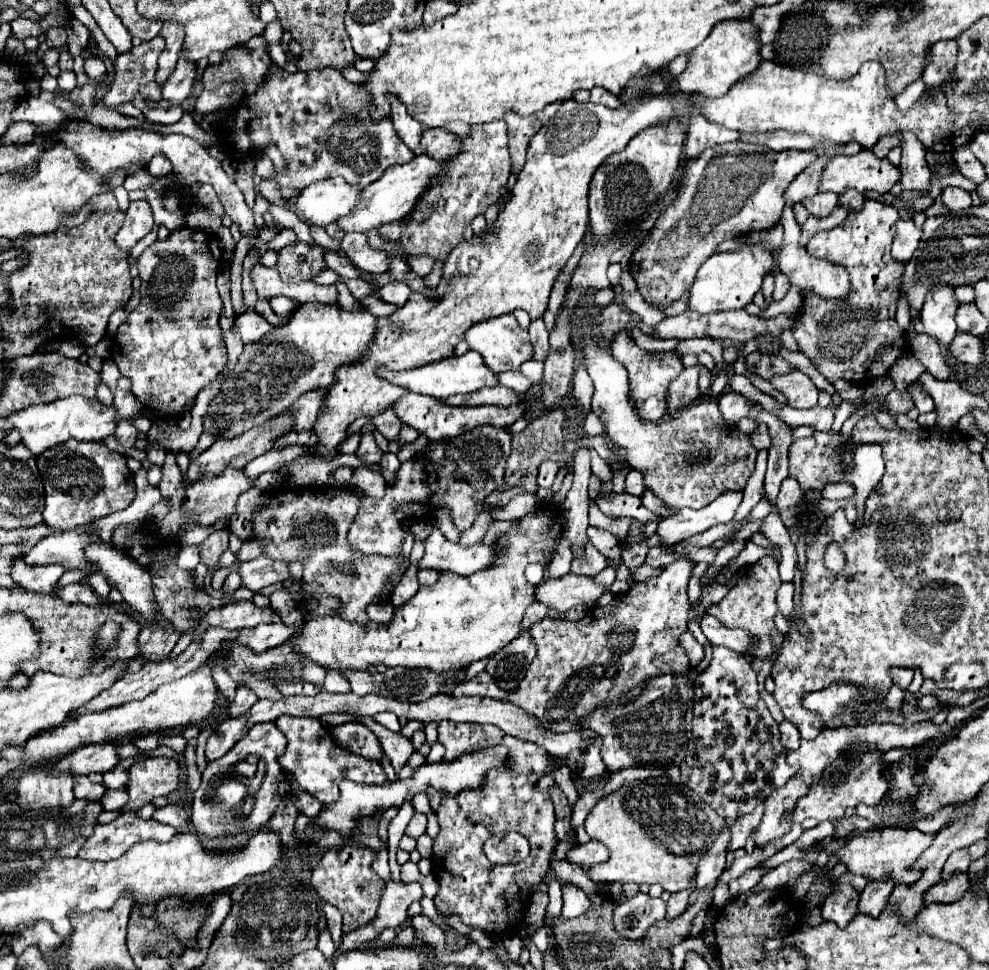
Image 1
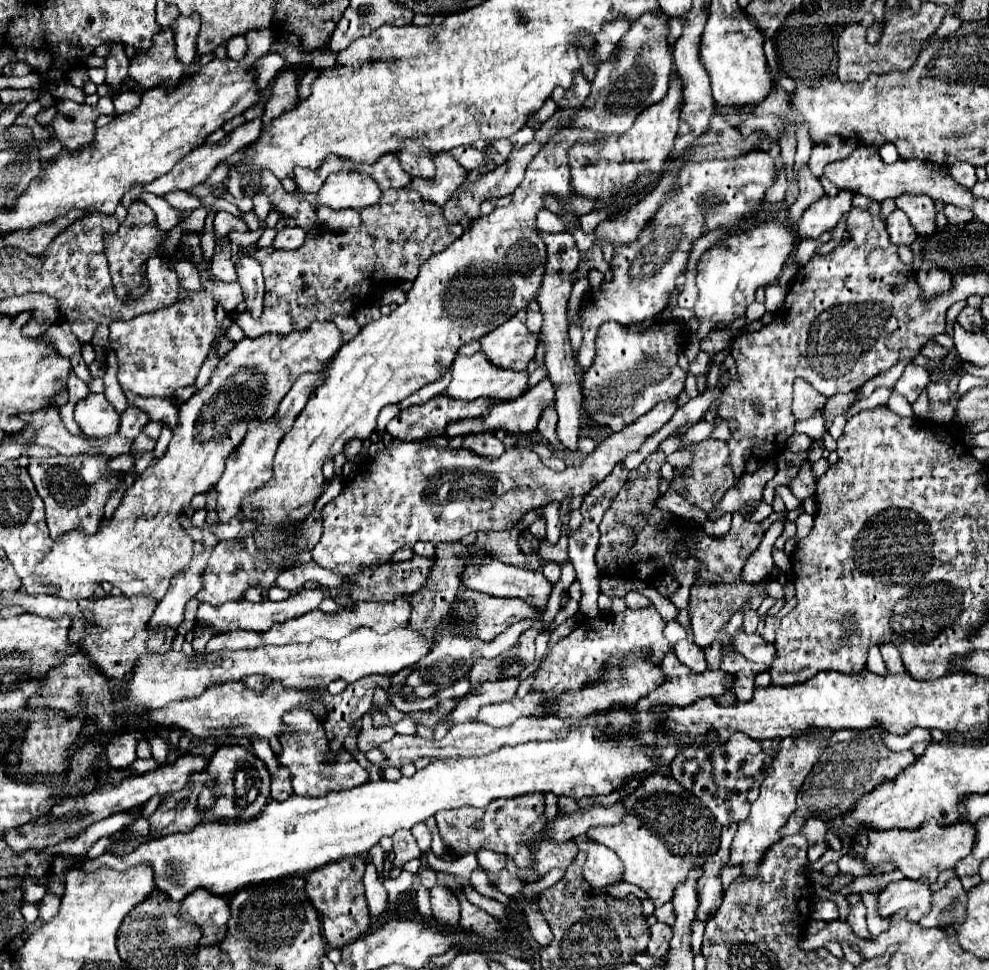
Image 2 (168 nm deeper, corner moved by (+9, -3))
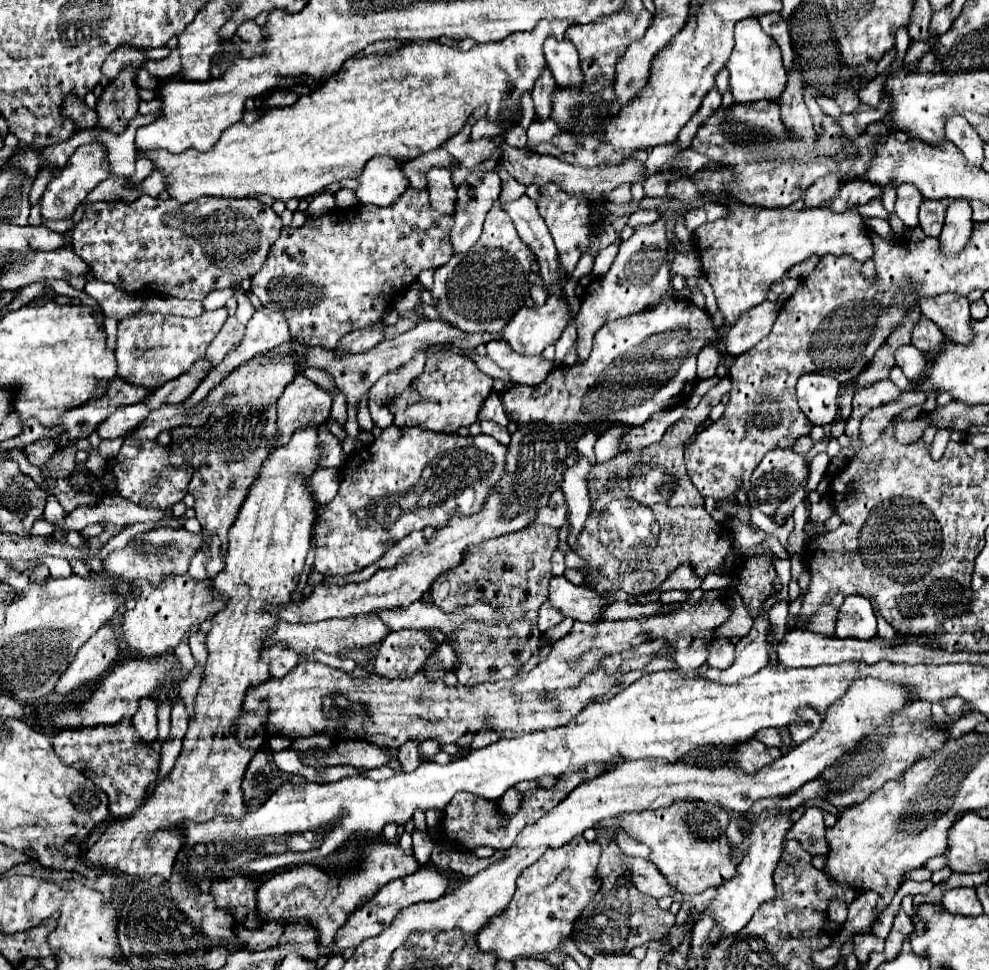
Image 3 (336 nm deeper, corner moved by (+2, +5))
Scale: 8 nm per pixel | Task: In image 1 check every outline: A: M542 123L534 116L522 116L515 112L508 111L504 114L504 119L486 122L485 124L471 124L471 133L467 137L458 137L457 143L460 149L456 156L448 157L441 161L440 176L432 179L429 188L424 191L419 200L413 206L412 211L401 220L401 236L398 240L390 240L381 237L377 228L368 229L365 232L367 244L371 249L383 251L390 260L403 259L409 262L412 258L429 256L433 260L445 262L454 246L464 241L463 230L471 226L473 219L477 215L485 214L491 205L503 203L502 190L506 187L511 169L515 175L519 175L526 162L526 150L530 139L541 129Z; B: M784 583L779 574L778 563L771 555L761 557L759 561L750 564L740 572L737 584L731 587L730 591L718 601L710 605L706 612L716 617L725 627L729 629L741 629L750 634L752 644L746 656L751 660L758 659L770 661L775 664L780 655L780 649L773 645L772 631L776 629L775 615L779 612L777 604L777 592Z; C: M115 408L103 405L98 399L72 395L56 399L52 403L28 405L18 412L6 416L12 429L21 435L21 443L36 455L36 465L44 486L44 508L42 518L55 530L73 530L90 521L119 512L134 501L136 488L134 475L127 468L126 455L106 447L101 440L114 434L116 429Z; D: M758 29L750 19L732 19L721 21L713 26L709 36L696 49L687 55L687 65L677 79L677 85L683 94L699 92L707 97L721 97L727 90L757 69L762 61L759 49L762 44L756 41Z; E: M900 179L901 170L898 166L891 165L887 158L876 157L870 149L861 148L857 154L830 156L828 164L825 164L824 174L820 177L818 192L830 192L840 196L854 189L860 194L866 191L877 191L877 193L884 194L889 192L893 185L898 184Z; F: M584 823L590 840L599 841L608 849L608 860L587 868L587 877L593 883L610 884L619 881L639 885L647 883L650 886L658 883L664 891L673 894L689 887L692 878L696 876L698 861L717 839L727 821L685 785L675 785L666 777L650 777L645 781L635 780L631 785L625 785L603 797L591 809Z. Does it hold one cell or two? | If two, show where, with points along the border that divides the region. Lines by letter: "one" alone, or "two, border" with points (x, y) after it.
A: two, border (504, 119), (507, 127), (507, 146), (512, 168)
B: one
C: two, border (100, 442), (98, 440), (83, 441), (77, 438), (68, 438), (46, 448), (36, 456)
D: one
E: one
F: one

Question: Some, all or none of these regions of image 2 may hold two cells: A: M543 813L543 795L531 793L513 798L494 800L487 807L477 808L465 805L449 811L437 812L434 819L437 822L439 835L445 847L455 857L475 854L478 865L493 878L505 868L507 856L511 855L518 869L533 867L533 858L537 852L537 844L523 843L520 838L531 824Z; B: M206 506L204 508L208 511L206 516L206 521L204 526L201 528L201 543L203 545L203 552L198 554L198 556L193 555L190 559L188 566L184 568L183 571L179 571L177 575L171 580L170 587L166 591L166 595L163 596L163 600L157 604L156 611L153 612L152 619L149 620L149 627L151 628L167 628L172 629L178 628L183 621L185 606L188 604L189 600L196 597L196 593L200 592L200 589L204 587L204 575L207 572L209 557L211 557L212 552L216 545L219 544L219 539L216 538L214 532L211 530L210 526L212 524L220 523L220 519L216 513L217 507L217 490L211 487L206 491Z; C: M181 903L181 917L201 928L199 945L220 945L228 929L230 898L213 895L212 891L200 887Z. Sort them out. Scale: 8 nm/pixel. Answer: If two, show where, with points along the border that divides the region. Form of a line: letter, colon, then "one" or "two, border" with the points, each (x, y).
A: two, border (475, 853), (481, 848), (486, 848), (502, 852), (505, 855)
B: one
C: one

